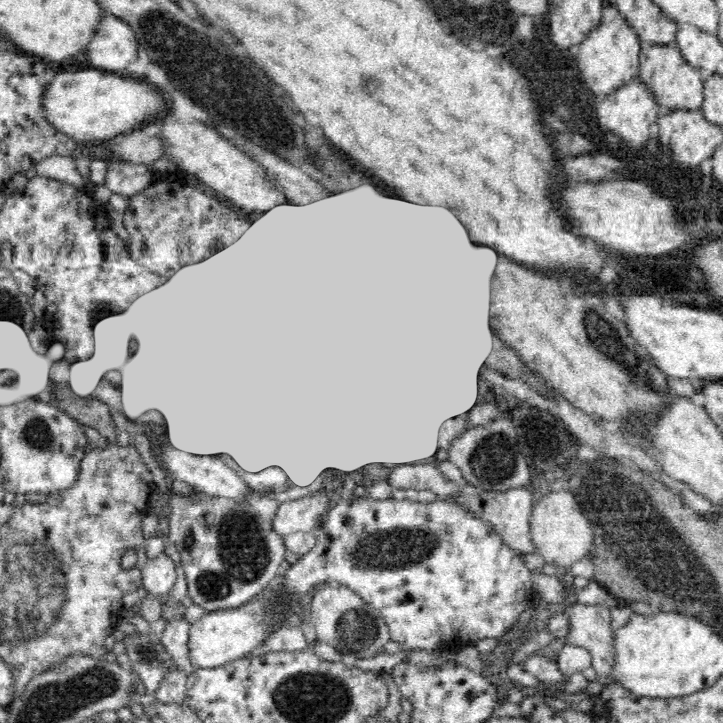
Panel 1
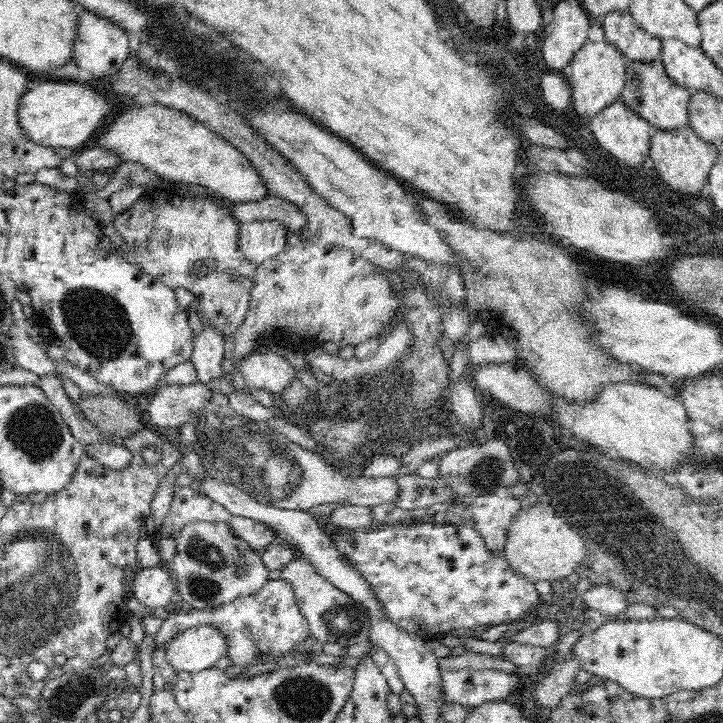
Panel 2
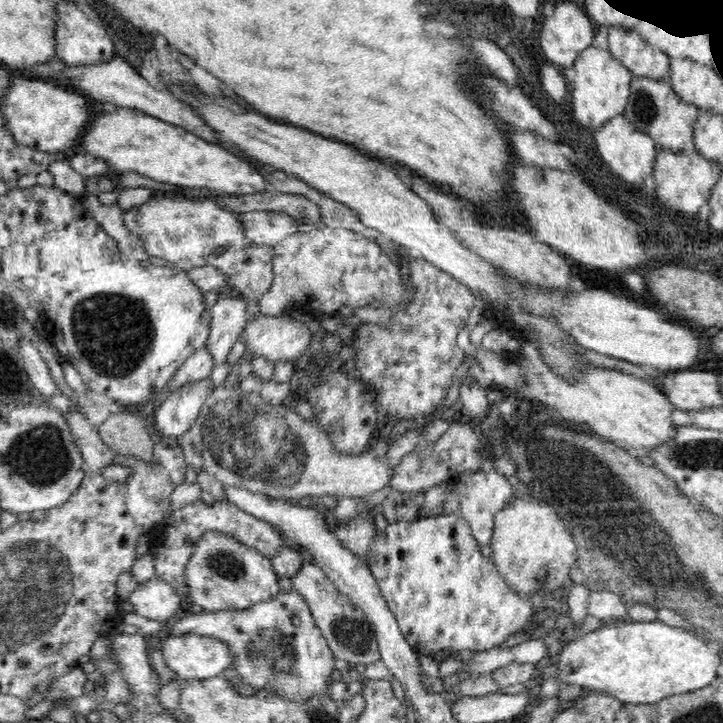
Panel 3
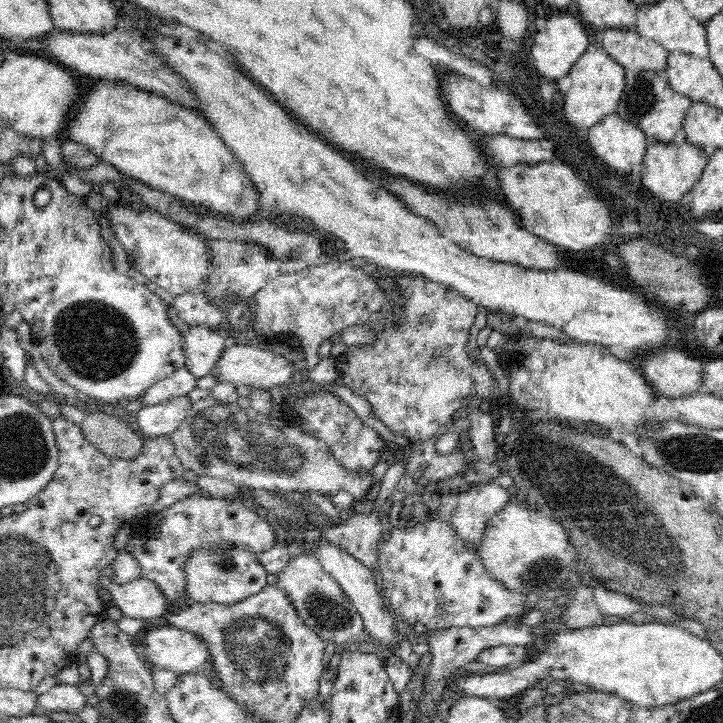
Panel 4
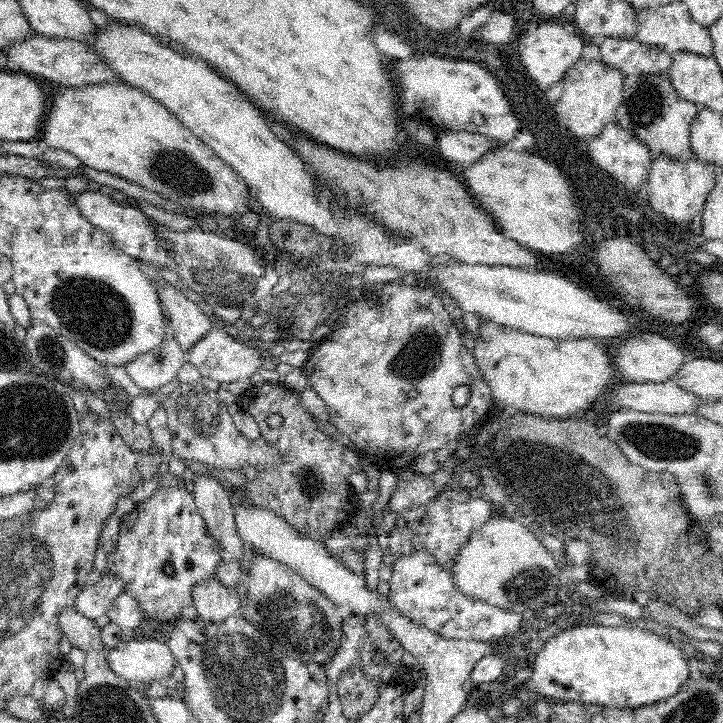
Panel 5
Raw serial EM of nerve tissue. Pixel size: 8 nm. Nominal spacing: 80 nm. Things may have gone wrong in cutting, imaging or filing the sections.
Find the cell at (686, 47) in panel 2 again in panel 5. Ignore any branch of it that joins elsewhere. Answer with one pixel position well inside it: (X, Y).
(701, 79)

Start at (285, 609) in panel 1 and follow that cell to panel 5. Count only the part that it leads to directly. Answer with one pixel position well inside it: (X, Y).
(149, 659)

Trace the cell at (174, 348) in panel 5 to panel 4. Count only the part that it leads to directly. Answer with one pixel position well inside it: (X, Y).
(180, 383)

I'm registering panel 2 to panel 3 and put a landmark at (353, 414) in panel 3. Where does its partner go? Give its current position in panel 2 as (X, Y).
(341, 442)

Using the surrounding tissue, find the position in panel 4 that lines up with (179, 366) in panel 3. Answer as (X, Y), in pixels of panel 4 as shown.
(165, 380)

